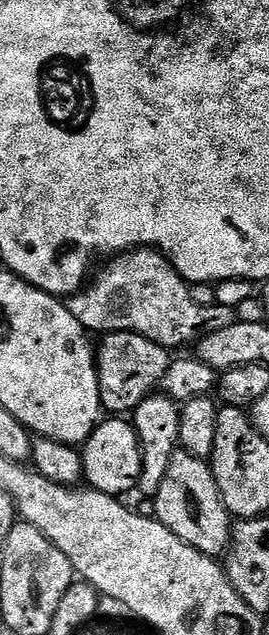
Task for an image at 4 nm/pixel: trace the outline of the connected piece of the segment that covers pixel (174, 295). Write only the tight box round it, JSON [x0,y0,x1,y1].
[68,249,237,349]

